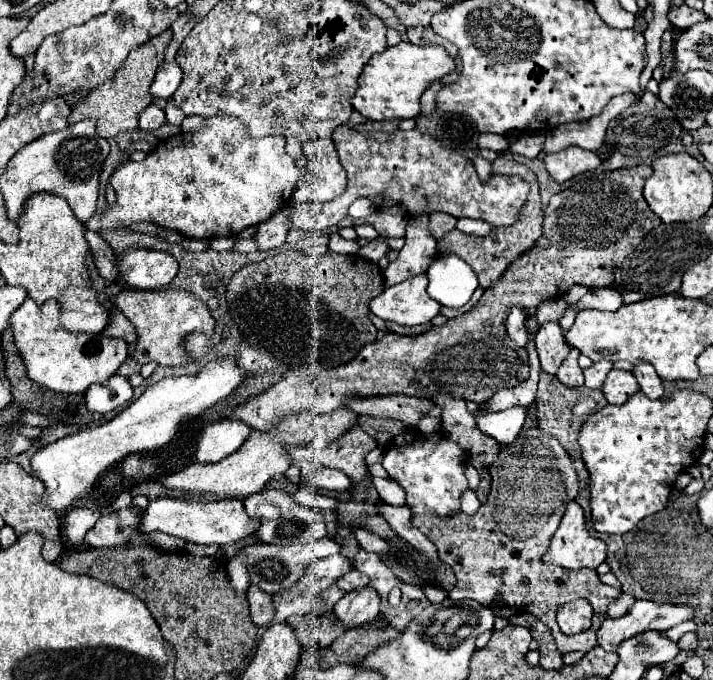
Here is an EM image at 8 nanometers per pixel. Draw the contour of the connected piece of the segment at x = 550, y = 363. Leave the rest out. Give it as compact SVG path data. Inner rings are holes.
M543 323L543 327L539 327L537 335L537 353L539 353L539 361L541 361L541 369L549 375L555 375L559 365L563 363L563 359L569 353L569 345L563 339L563 331L557 323Z

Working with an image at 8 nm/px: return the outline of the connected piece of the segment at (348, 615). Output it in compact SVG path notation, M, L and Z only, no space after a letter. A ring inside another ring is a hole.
M369 585L359 591L345 593L345 597L335 603L333 611L343 625L355 627L373 621L379 615L379 605L381 605L379 593L373 589L373 585Z

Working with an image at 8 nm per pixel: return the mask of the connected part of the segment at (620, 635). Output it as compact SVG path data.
M639 599L623 617L603 621L601 629L597 631L597 643L605 651L615 651L623 639L629 639L649 629L665 631L693 617L695 617L693 605L655 603L649 599Z

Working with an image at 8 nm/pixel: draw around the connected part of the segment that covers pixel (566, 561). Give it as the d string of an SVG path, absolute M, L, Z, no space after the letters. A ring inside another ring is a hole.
M569 503L561 519L559 529L551 539L549 553L543 561L579 569L579 567L599 567L607 557L607 545L601 539L595 539L587 531L587 519L579 503Z

